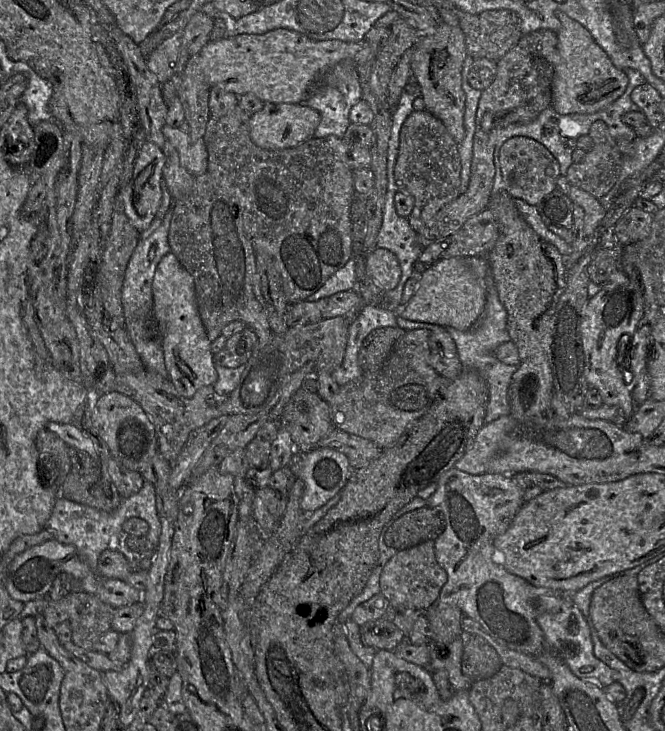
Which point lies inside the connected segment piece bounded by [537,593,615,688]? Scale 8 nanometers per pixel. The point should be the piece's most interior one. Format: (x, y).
(567, 635)

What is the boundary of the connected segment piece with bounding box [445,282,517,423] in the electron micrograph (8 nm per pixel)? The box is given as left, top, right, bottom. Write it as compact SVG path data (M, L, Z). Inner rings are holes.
M495 286L488 289L486 304L483 313L477 322L467 330L458 330L451 326L445 327L457 348L457 356L461 361L463 370L475 370L485 380L489 391L489 400L484 418L485 423L492 422L500 416L510 412L508 388L517 365L509 365L498 360L494 350L502 343L511 341L507 331L507 311L499 299L498 290Z

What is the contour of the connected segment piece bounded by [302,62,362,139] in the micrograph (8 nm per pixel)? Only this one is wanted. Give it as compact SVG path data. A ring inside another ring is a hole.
M341 62L337 64L319 87L306 101L302 104L315 109L319 112L321 118L313 138L326 138L334 135L343 138L349 124L349 114L351 108L362 99L362 88L360 86L357 68L352 62Z

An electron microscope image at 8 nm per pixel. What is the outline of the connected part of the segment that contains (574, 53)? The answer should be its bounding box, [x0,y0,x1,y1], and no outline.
[551,11,627,115]

